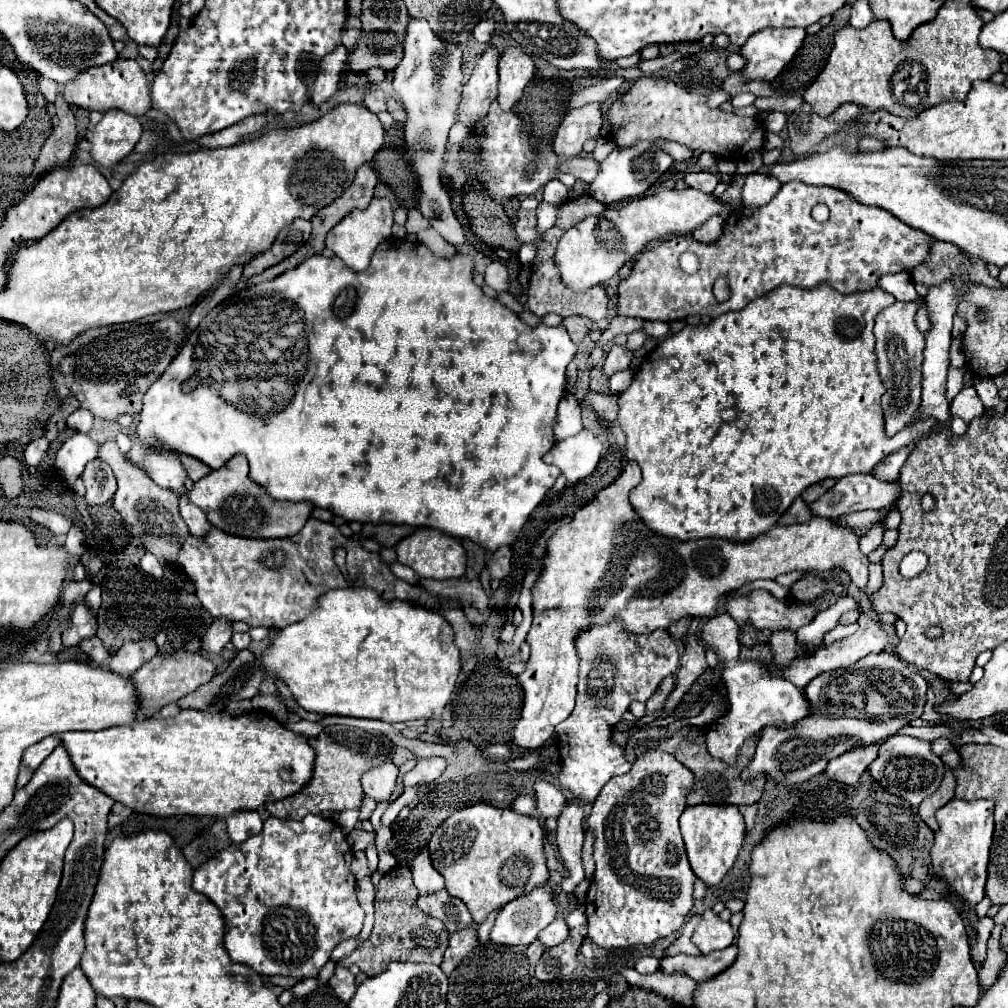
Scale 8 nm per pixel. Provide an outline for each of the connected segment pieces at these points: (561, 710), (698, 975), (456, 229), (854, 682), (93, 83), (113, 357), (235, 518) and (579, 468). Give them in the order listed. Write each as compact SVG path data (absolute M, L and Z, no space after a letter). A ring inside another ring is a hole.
M626 464L616 482L600 490L592 502L574 514L570 524L558 528L556 534L548 540L548 554L542 560L542 574L532 588L534 622L526 636L526 642L530 644L530 660L526 664L526 670L518 676L518 682L524 690L524 708L514 728L514 744L520 750L542 748L544 742L554 734L556 726L564 722L574 708L578 656L572 640L580 628L620 618L628 632L648 634L656 628L668 628L682 616L710 618L714 616L718 600L726 592L738 590L740 586L758 578L776 580L776 576L794 570L830 572L834 568L842 568L858 588L866 588L868 584L870 560L860 552L854 528L834 518L814 516L802 524L776 526L770 528L764 536L752 540L752 544L728 544L728 540L690 540L688 544L672 544L672 540L660 540L660 536L652 536L652 532L640 524L640 518L632 512L632 506L628 502L630 490L636 488L640 480L640 468L636 464Z
M732 944L724 950L716 950L710 952L708 956L670 956L670 958L662 958L662 970L666 972L684 972L690 978L694 978L696 982L702 980L710 980L714 976L718 976L720 972L728 970L738 956L738 946Z
M410 18L408 28L404 32L404 58L392 74L392 88L406 110L404 144L406 158L410 160L412 172L418 178L418 210L432 224L432 228L436 228L444 238L448 238L446 242L462 246L466 238L462 226L458 224L450 208L450 196L444 186L446 140L450 128L458 122L458 108L462 100L462 44L442 40L436 32L430 30L430 24L426 20Z
M892 652L872 654L872 656L866 656L864 660L858 660L856 664L848 668L836 668L836 670L824 672L816 676L804 688L808 700L812 700L814 718L804 720L804 724L800 724L800 732L776 732L774 728L768 728L768 732L764 732L760 744L756 746L756 754L752 756L748 766L742 770L740 780L744 780L746 784L752 784L756 778L764 776L764 778L772 778L780 786L798 786L810 780L812 776L820 774L832 758L848 752L848 740L852 740L852 736L864 742L884 740L892 736L898 728L920 718L926 704L926 688L928 688L926 678L916 668L904 664L904 660L900 660Z
M116 60L102 68L88 68L88 72L82 72L72 84L60 86L60 94L66 98L68 104L98 112L106 112L108 108L120 108L132 116L144 116L152 108L150 84L136 60Z
M174 318L156 322L126 322L108 326L108 334L82 346L78 352L64 356L58 364L70 394L80 402L80 408L90 410L104 420L116 420L120 414L138 414L142 410L142 396L154 380L168 368L176 354L176 344L184 334L184 324Z
M234 456L218 470L198 480L188 492L190 502L206 512L212 526L246 538L288 538L300 532L304 522L310 518L312 504L304 502L280 502L272 500L256 482L248 478L244 456Z
M582 430L572 438L558 440L544 454L546 462L562 470L568 484L576 484L592 476L600 458L602 458L602 442L588 430Z

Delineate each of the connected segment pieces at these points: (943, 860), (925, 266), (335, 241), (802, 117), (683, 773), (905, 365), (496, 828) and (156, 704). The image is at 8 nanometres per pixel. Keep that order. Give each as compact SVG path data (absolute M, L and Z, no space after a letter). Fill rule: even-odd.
M954 798L936 812L940 828L934 834L934 846L930 850L934 872L942 876L950 884L950 888L966 898L970 904L978 904L986 896L990 846L994 834L992 808L992 800L960 802Z
M932 240L930 242L930 254L924 262L920 262L918 266L914 266L910 270L914 282L920 282L924 286L936 286L942 284L944 280L948 280L950 276L956 274L958 264L964 260L962 250L958 250L956 246L948 244L948 242L940 242L940 240Z
M374 198L366 210L352 210L348 216L344 216L326 236L326 248L332 250L348 268L352 270L364 270L370 262L372 252L380 242L390 238L392 228L392 206L386 198Z
M802 104L788 118L788 134L790 134L790 150L794 154L808 154L824 136L834 134L846 122L850 122L860 108L856 104L842 104L830 116L818 116L812 106Z
M642 752L632 770L612 778L592 804L586 830L594 832L594 880L586 894L588 938L606 948L652 944L680 930L694 906L696 876L688 864L678 820L694 774L672 754Z
M894 302L892 306L884 308L876 316L876 326L874 326L874 336L876 336L876 360L878 360L878 372L882 378L882 384L886 386L886 394L882 396L882 412L886 420L886 432L896 434L902 430L908 420L912 420L916 408L920 406L920 364L922 364L922 350L924 350L924 334L916 326L916 312L920 308L918 302Z
M474 804L454 812L434 832L428 842L428 850L434 868L446 878L446 890L466 904L476 924L482 924L492 910L504 906L506 902L512 902L526 892L532 892L536 886L542 886L550 878L544 854L544 830L540 820L532 816L522 816L510 808L502 810L490 804Z
M180 650L180 652L174 652L174 654L158 654L156 658L148 660L148 664L144 664L144 668L140 668L140 670L136 670L132 674L136 692L142 698L140 720L152 716L162 706L166 706L166 704L194 692L200 684L206 684L208 680L212 680L214 670L216 670L216 666L206 656L202 656L200 652Z

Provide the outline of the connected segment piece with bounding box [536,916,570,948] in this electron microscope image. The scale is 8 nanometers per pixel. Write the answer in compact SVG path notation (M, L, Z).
M558 916L558 918L554 918L540 934L538 934L538 942L542 944L542 946L546 946L546 948L552 948L552 946L556 946L556 944L560 944L560 942L564 942L566 940L566 936L568 936L568 926L564 924L564 920Z

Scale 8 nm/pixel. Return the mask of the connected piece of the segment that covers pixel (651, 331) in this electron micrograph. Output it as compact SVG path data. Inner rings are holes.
M648 320L646 324L644 324L644 332L648 334L648 336L654 336L654 338L662 338L662 336L666 336L666 332L668 332L668 324L666 322L660 322L660 320Z

